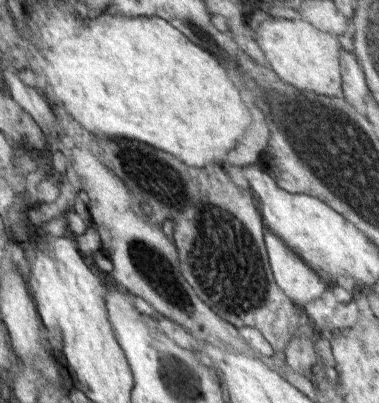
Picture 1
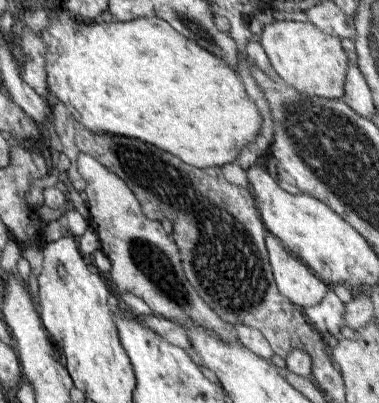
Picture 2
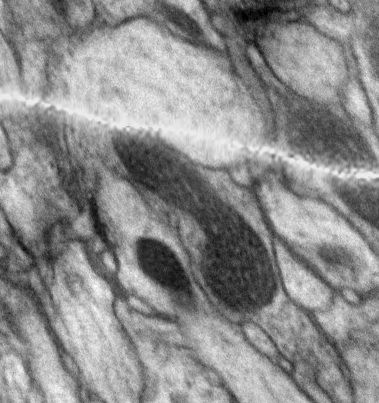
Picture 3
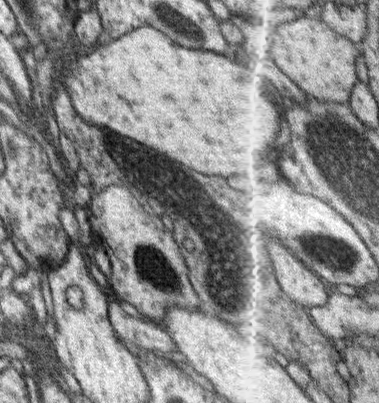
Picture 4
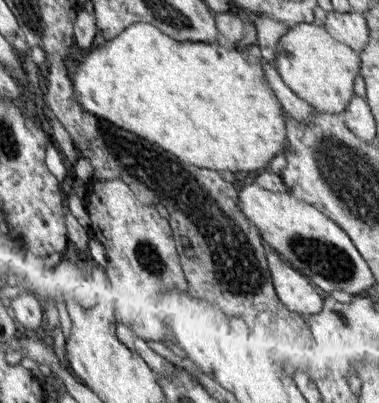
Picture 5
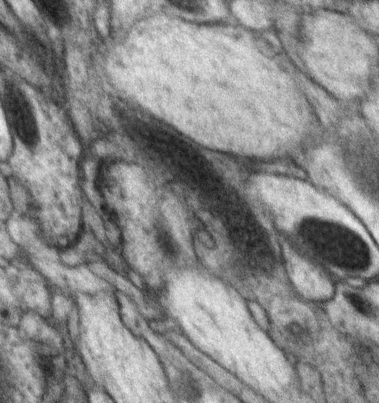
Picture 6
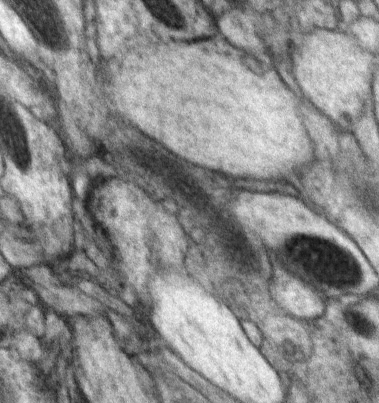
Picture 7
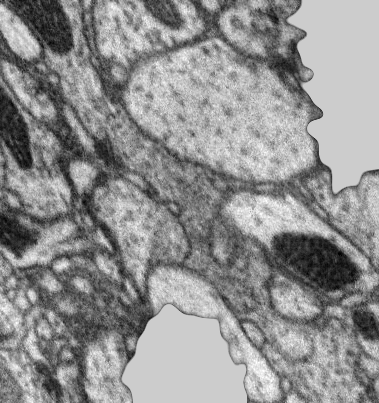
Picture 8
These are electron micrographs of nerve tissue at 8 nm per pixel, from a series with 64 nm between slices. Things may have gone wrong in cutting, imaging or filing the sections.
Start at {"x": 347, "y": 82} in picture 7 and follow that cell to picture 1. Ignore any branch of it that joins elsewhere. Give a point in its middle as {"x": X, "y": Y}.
{"x": 304, "y": 57}

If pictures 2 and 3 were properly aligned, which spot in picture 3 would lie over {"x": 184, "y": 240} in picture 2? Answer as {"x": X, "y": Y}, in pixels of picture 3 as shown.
{"x": 190, "y": 241}

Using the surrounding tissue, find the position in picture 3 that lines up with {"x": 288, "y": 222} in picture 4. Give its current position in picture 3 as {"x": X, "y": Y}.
{"x": 294, "y": 229}

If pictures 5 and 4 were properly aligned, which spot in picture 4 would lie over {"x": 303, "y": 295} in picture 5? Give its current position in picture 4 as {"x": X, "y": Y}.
{"x": 308, "y": 289}

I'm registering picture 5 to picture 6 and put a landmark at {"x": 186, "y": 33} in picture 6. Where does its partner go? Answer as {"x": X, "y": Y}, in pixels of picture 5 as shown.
{"x": 170, "y": 50}

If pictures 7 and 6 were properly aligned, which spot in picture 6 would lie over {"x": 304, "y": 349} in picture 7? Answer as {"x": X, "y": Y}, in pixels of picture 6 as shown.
{"x": 312, "y": 332}

